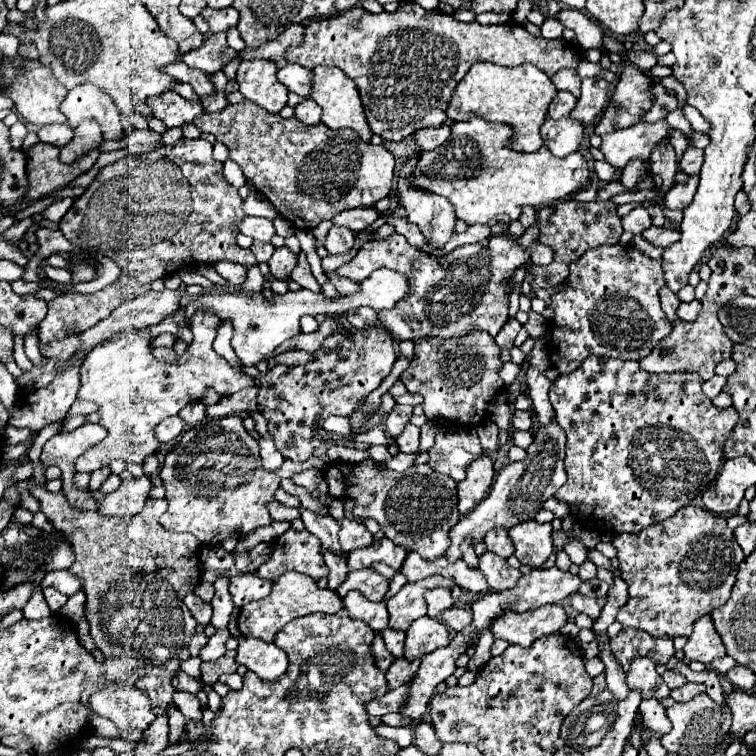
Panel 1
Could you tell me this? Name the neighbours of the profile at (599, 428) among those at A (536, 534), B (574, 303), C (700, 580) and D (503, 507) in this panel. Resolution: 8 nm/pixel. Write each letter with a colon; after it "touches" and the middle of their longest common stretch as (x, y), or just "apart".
A: apart
B: touches (599, 356)
C: touches (652, 524)
D: touches (564, 455)

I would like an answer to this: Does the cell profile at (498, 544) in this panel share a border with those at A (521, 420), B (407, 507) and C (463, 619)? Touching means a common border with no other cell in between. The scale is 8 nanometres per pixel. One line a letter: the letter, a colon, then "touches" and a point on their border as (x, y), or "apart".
A: apart
B: apart
C: apart

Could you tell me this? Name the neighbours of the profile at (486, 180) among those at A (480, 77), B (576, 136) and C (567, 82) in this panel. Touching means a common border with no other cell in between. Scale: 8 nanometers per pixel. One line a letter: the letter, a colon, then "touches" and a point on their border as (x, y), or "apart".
A: touches (502, 123)
B: touches (555, 155)
C: apart

